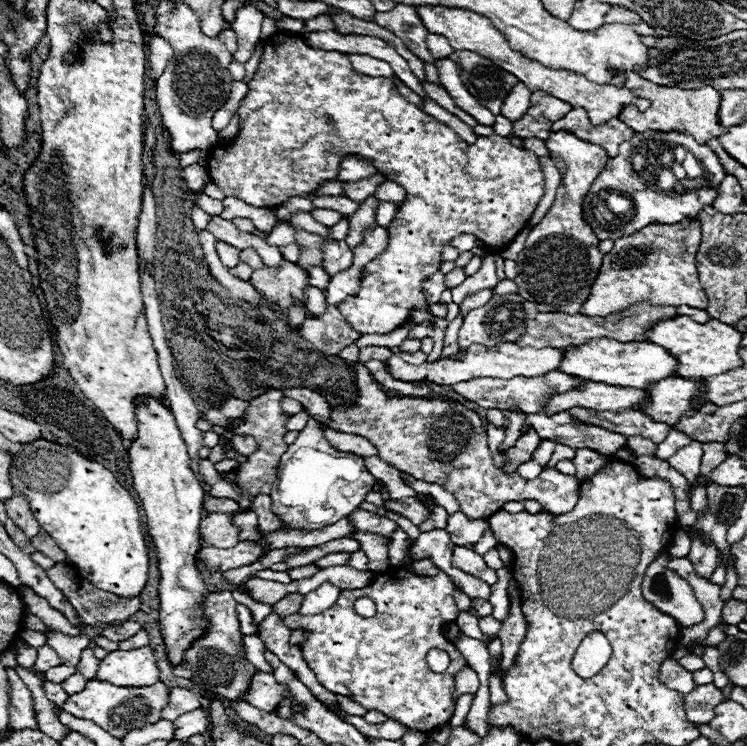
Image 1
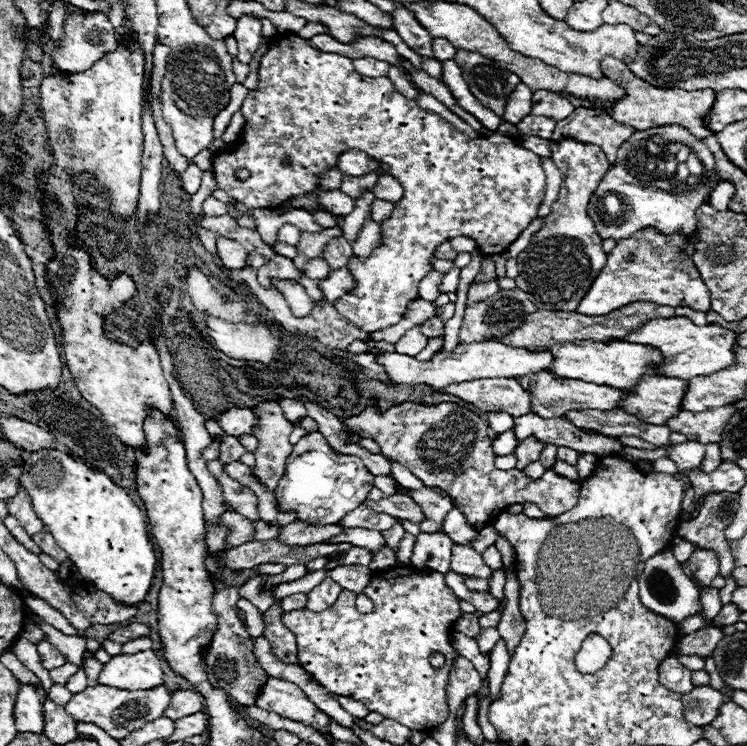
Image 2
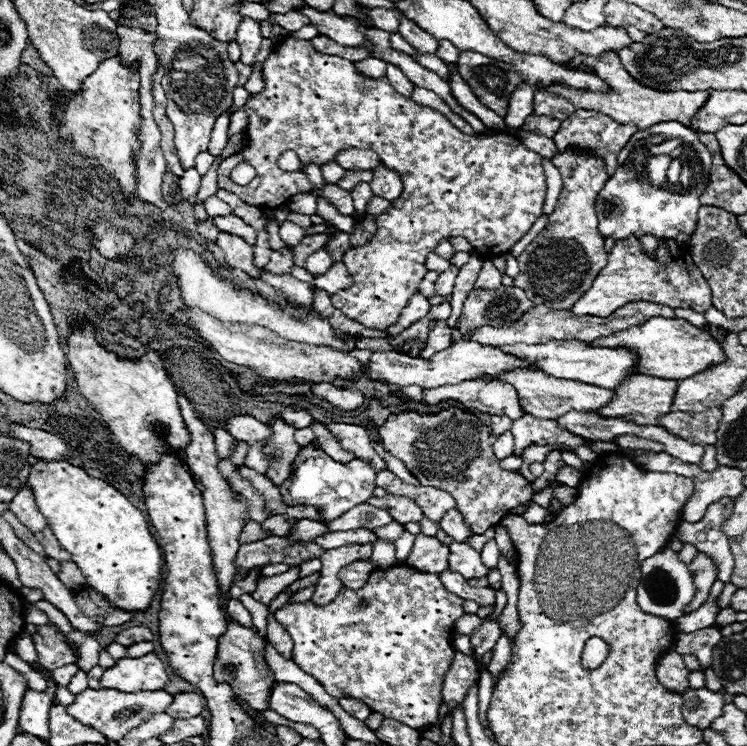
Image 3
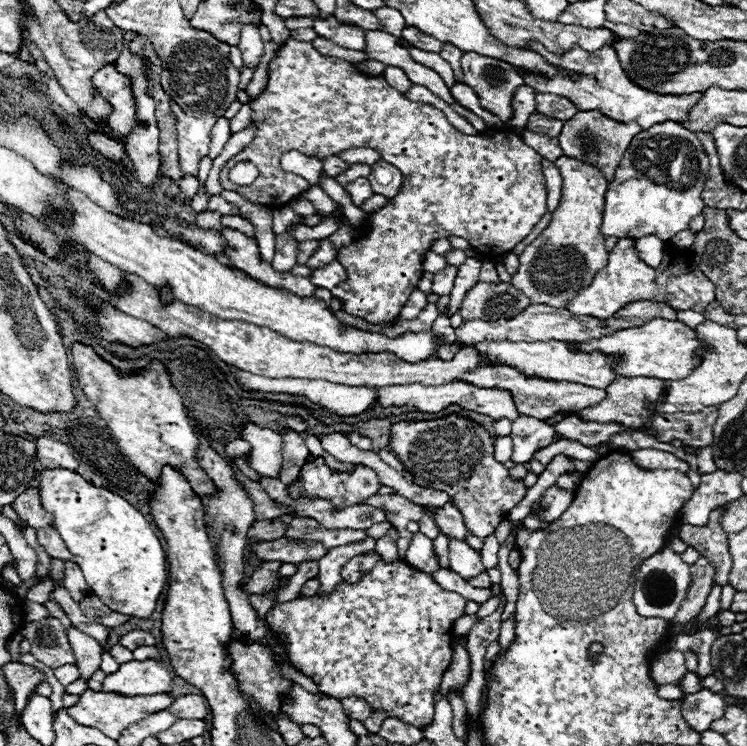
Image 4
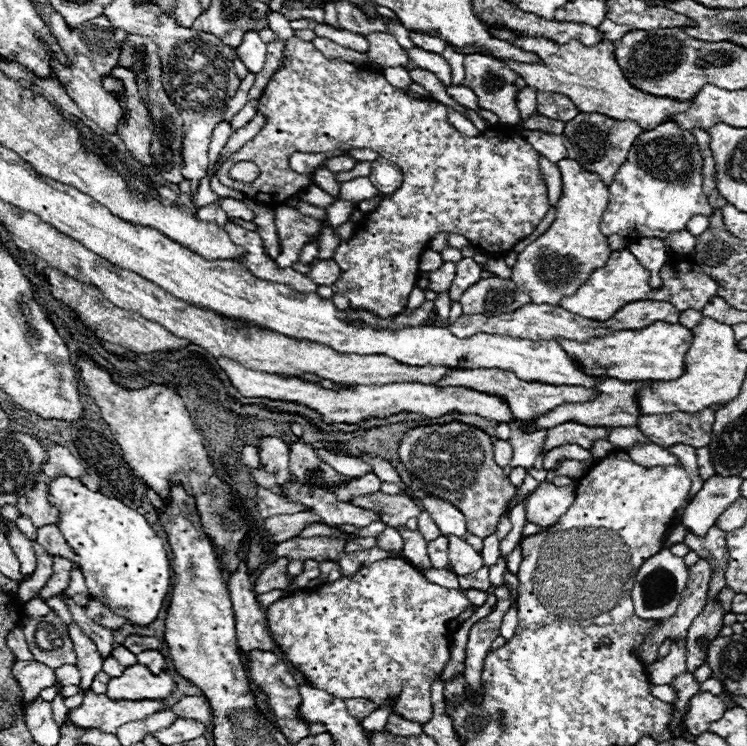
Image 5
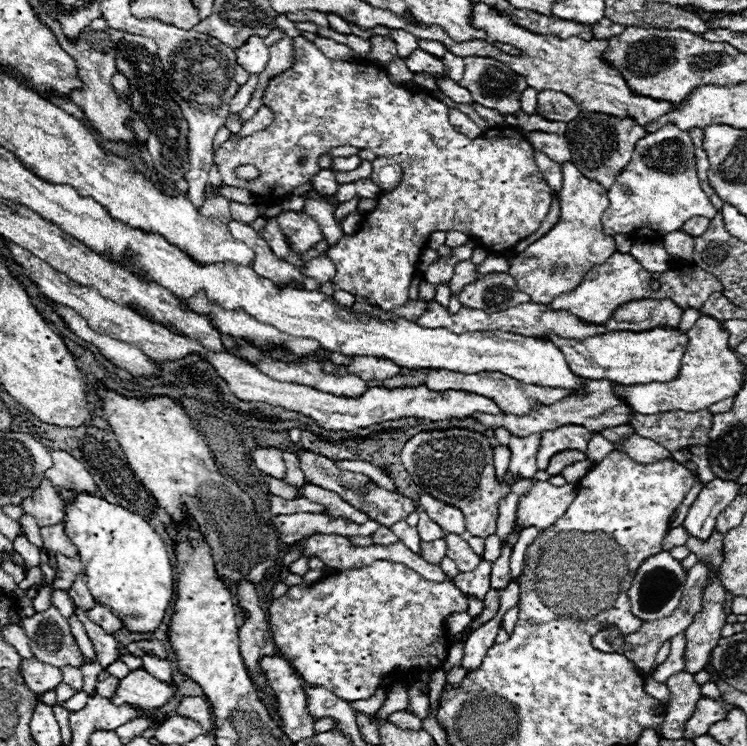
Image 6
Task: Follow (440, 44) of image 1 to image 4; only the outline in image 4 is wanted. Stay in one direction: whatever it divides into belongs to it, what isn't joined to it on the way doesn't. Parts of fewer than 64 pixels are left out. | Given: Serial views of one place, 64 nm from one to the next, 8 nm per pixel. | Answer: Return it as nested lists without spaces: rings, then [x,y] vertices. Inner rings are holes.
[[[444,44],[444,48],[440,50],[440,56],[452,66],[452,70],[456,74],[456,80],[462,80],[462,68],[460,68],[462,52],[456,46],[452,46],[452,44]]]

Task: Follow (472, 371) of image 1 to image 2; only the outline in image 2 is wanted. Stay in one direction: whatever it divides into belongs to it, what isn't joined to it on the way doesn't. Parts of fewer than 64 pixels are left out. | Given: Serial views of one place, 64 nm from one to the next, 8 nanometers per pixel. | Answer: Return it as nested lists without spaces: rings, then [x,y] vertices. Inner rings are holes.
[[[474,342],[474,344],[458,344],[452,352],[438,352],[432,356],[428,362],[418,362],[412,356],[406,354],[380,354],[376,356],[378,364],[386,368],[388,378],[394,384],[406,384],[406,386],[416,386],[416,384],[428,384],[434,388],[446,388],[450,384],[466,382],[466,380],[478,380],[478,378],[516,378],[516,376],[526,376],[526,374],[536,374],[542,370],[548,370],[552,360],[552,352],[548,350],[526,350],[526,348],[514,348],[508,344],[500,342]]]

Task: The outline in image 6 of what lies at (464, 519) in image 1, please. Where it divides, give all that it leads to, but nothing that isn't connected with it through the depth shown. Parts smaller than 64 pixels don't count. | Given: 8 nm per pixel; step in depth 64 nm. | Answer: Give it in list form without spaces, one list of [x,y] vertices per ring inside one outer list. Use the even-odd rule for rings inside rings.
[[[428,494],[420,496],[418,506],[446,532],[446,534],[464,534],[466,532],[466,522],[464,522],[464,514],[454,508],[448,506],[446,502],[440,502]]]

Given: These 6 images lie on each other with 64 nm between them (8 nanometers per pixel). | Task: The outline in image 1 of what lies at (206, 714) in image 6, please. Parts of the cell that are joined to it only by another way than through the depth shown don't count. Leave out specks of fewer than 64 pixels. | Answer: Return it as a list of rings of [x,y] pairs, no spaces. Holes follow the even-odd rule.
[[[170,688],[168,704],[160,712],[160,718],[174,722],[178,716],[182,716],[190,710],[198,710],[198,708],[202,708],[202,704],[200,704],[196,692],[190,692],[186,688]]]

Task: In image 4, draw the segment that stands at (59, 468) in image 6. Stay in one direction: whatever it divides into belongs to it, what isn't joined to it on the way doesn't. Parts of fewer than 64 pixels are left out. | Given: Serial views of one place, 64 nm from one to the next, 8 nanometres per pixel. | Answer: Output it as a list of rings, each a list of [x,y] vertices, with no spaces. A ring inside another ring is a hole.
[[[22,434],[22,438],[30,438],[36,442],[36,460],[40,462],[40,468],[52,468],[52,466],[64,466],[68,470],[78,468],[78,460],[70,454],[70,448],[64,442],[52,436],[34,438],[30,434]]]

